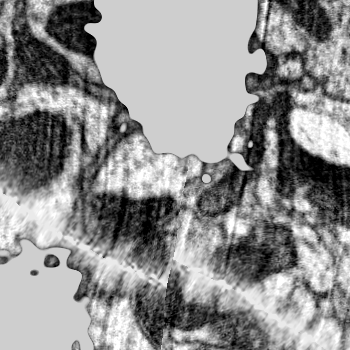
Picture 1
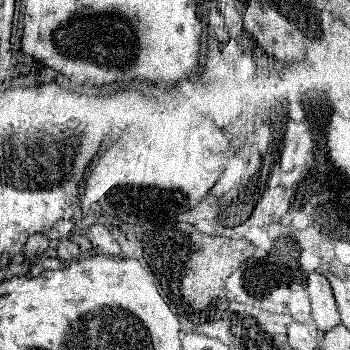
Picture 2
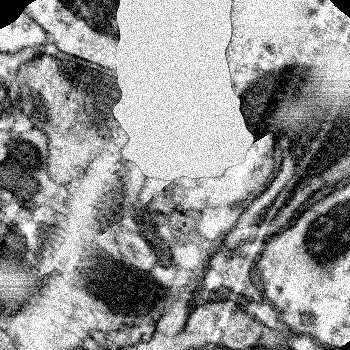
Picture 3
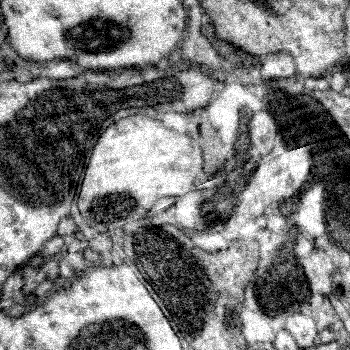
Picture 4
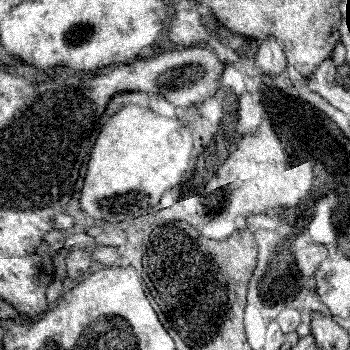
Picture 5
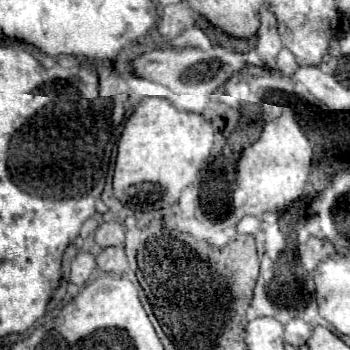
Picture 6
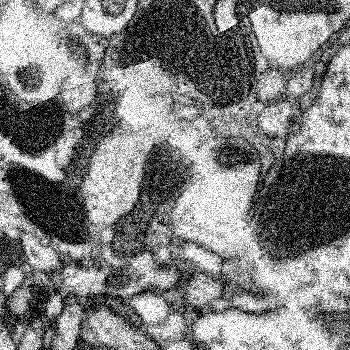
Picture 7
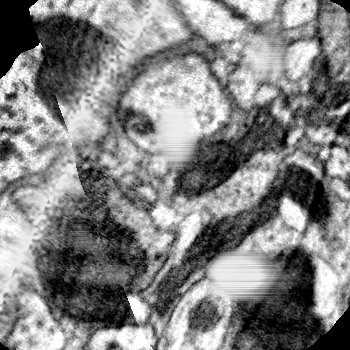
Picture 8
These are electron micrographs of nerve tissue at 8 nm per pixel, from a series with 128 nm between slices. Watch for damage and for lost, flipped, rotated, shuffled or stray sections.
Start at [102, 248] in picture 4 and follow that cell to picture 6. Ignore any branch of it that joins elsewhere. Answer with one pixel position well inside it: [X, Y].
[110, 234]

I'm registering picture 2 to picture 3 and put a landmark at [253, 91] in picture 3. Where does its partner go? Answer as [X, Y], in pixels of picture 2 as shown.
[52, 193]

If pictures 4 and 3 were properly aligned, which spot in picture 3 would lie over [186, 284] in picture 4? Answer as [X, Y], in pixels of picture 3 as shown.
[97, 106]

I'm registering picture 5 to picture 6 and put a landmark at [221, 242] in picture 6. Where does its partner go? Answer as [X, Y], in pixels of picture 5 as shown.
[219, 234]

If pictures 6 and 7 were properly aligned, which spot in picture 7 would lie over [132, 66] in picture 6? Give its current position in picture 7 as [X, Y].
[208, 284]

